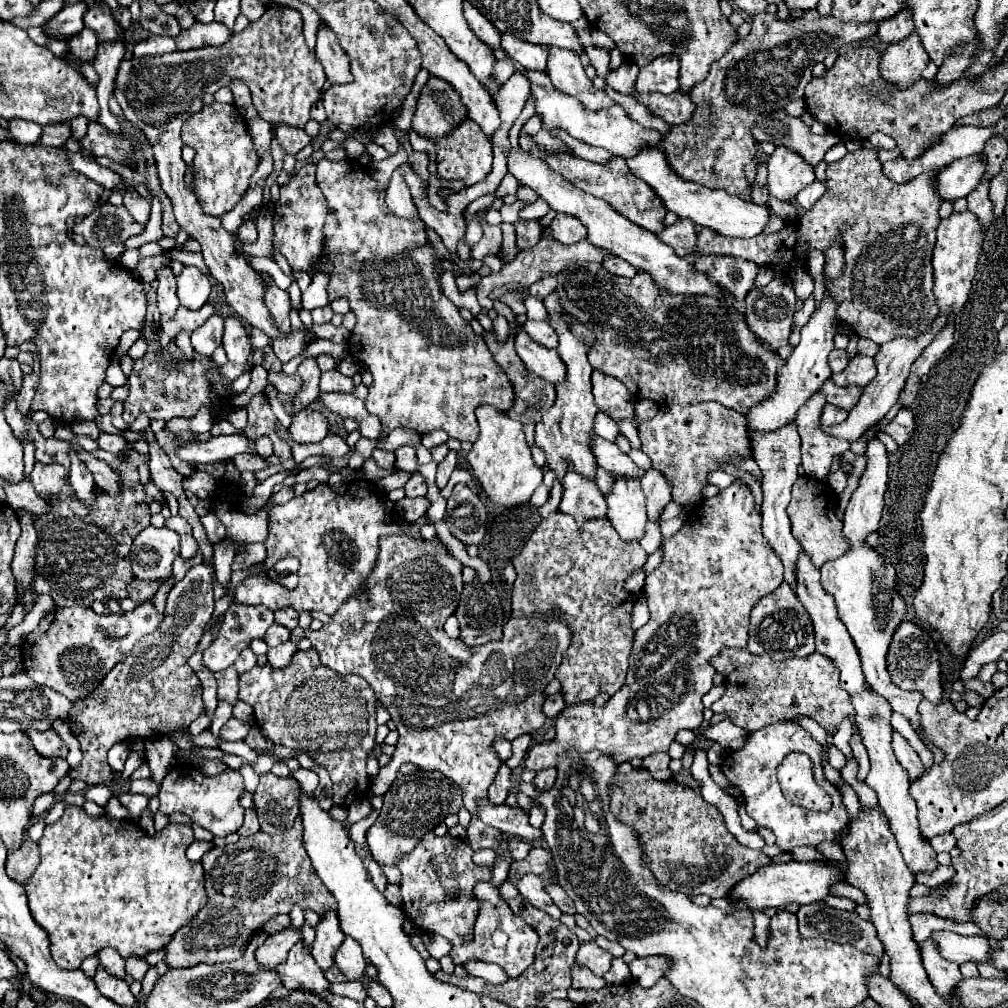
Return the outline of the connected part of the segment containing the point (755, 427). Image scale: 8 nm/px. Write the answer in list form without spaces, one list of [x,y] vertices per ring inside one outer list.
[[[830,291],[824,293],[824,299],[808,319],[808,323],[802,327],[802,339],[798,347],[792,351],[792,355],[786,359],[784,367],[778,371],[778,385],[776,391],[766,399],[764,403],[758,403],[752,407],[748,415],[748,429],[750,431],[774,431],[790,421],[794,421],[796,411],[820,389],[820,385],[830,379],[830,367],[828,367],[828,355],[834,349],[834,325],[838,323],[836,311],[840,301],[830,295]]]

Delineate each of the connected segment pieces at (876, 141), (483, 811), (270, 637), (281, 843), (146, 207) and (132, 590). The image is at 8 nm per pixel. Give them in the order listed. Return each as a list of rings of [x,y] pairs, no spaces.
[[[876,133],[876,135],[870,135],[868,141],[874,145],[874,147],[880,147],[880,149],[888,149],[888,151],[894,151],[896,149],[896,141],[884,133]]]
[[[490,801],[480,805],[480,819],[496,829],[500,829],[502,833],[508,835],[518,835],[522,839],[538,839],[542,834],[542,830],[534,829],[528,821],[528,813],[520,807],[510,807],[510,805],[494,805]]]
[[[274,623],[274,625],[266,631],[266,637],[264,637],[264,641],[268,643],[268,647],[278,647],[278,645],[286,643],[288,639],[290,639],[290,629],[280,627],[278,623]]]
[[[300,815],[296,817],[294,827],[280,835],[268,835],[258,831],[252,837],[240,837],[232,845],[212,847],[202,857],[206,873],[206,893],[208,903],[192,917],[192,923],[186,923],[164,947],[164,963],[174,967],[194,967],[198,963],[216,965],[236,961],[244,955],[246,941],[262,927],[268,919],[290,913],[294,905],[300,905],[304,911],[312,909],[318,915],[324,915],[330,905],[336,911],[336,899],[320,883],[308,853],[304,851],[302,841],[302,823]]]
[[[126,193],[124,195],[124,207],[130,211],[130,215],[134,219],[138,219],[138,223],[146,225],[148,215],[150,215],[150,199],[144,199],[144,197],[134,199],[130,193]]]
[[[134,577],[132,583],[128,583],[128,597],[130,597],[132,601],[148,601],[148,599],[156,593],[158,583],[160,583],[160,581],[156,581],[156,579],[146,581],[146,579],[136,579],[136,577]]]

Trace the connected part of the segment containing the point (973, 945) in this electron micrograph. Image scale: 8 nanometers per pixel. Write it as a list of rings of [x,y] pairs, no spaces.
[[[934,931],[930,939],[940,947],[940,955],[944,955],[944,959],[958,965],[966,961],[986,961],[990,949],[986,937],[964,937],[952,931]]]

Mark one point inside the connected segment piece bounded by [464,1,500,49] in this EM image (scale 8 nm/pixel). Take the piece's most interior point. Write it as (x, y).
(482, 27)

